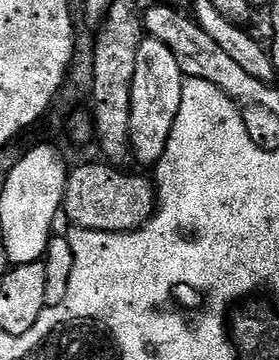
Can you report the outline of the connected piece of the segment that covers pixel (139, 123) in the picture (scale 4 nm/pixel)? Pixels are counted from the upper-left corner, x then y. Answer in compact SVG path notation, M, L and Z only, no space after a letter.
M143 37L140 52L136 52L136 76L132 80L130 108L130 148L133 161L153 167L164 156L176 112L180 112L180 96L184 75L176 56L155 38Z

